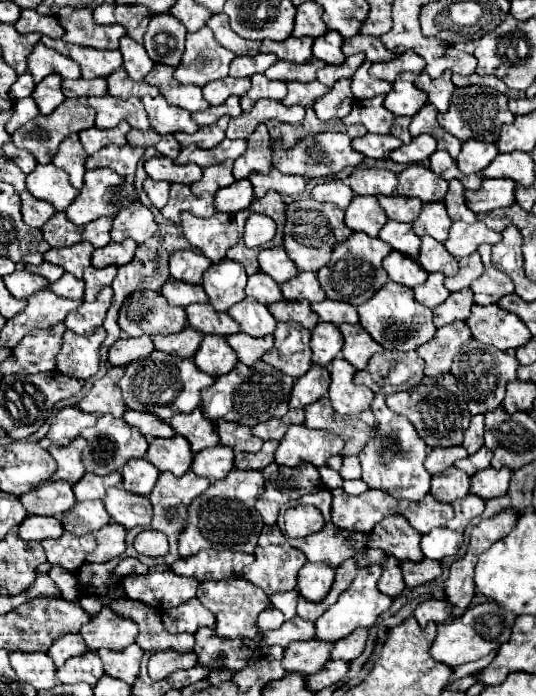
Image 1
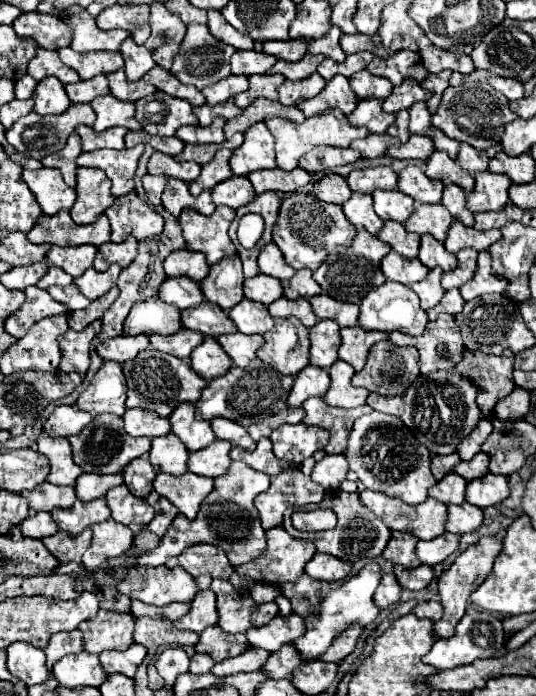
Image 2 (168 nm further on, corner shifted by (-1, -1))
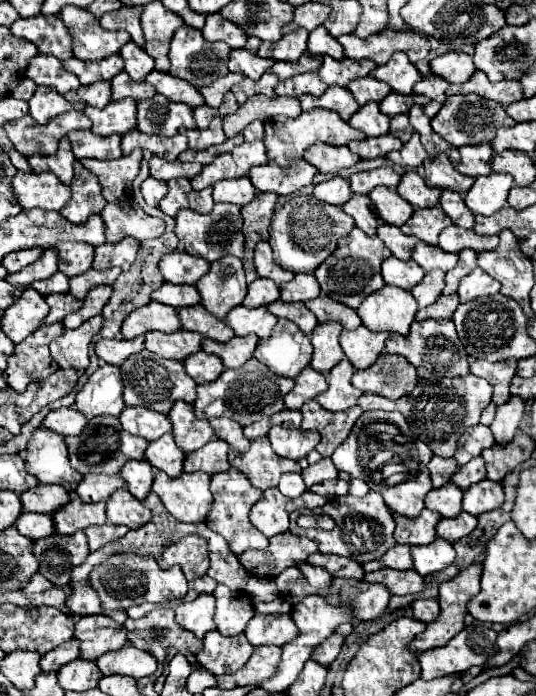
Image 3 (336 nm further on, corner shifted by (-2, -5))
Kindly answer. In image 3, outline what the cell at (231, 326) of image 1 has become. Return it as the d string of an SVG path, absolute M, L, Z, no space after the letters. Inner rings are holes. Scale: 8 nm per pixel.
M201 304L181 308L179 310L179 320L181 320L181 326L185 330L199 332L201 336L217 340L217 342L227 342L235 336L235 332L225 324L225 320L219 320L219 318L211 316L211 312L207 312Z

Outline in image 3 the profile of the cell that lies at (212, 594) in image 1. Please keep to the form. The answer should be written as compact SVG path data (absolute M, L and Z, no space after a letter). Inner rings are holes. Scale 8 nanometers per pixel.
M219 584L213 592L217 600L215 610L215 624L223 636L239 636L247 628L247 622L253 618L255 608L253 602L245 592L229 590L227 586Z

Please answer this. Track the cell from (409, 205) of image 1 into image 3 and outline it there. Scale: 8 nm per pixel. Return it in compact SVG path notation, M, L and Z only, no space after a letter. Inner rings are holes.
M375 188L369 198L373 200L375 204L375 210L379 214L379 218L385 222L385 224L393 224L393 226L401 226L403 222L407 222L413 214L413 206L403 200L397 190L393 188Z

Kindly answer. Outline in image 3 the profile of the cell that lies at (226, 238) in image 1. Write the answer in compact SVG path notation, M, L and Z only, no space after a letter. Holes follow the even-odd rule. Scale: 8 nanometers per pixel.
M215 204L211 214L197 214L191 210L179 210L177 216L177 236L181 240L181 248L191 254L205 258L207 262L215 262L223 256L237 256L243 258L243 234L241 234L241 224L243 218L239 214L239 206L233 204Z

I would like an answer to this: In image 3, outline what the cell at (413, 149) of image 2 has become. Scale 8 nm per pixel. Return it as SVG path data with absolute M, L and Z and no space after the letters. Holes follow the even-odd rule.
M413 132L411 140L409 140L407 144L403 144L401 150L387 154L387 158L389 158L391 162L401 164L401 166L409 166L409 168L421 166L427 156L429 156L429 154L423 150L423 144L419 142L419 134L417 134L417 132Z

